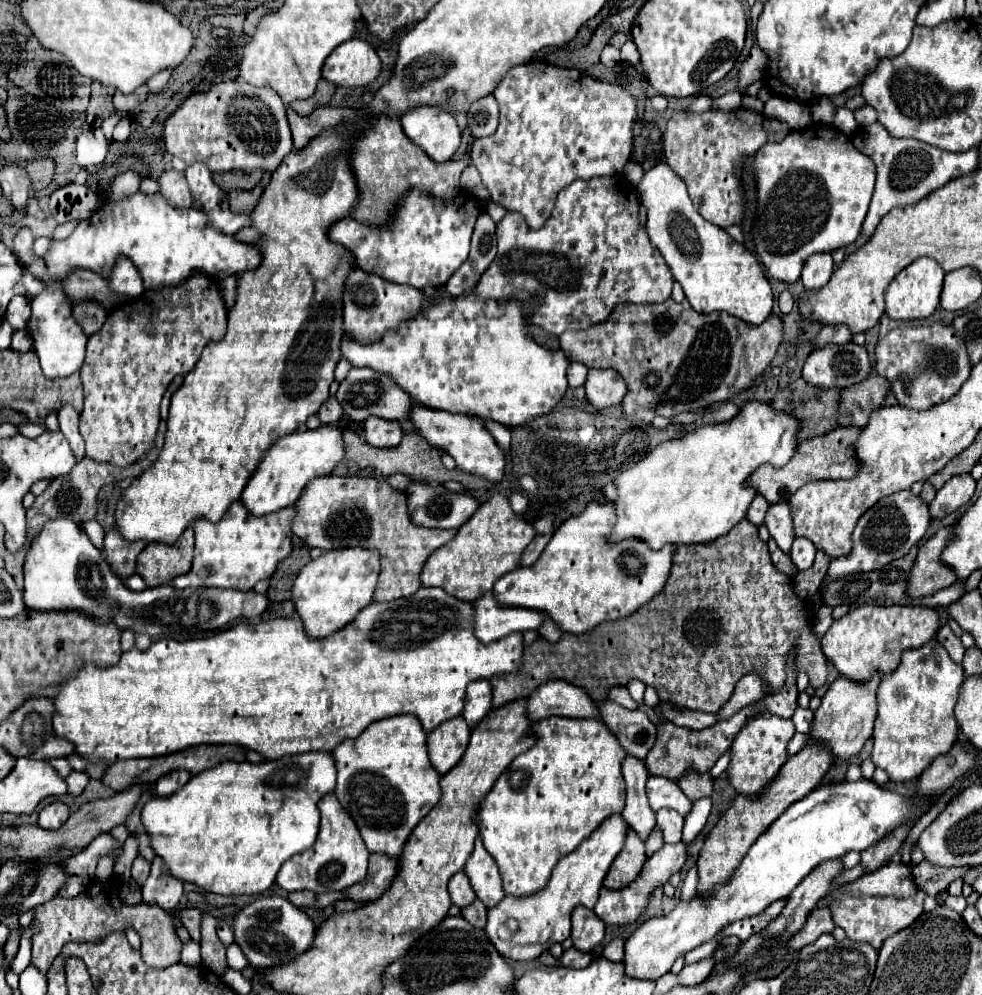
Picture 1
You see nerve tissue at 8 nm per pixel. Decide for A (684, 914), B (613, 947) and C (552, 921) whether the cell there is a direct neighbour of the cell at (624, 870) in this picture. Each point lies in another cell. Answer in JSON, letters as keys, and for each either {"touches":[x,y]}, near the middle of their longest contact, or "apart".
{"A":"apart","B":"apart","C":{"touches":[615,857]}}

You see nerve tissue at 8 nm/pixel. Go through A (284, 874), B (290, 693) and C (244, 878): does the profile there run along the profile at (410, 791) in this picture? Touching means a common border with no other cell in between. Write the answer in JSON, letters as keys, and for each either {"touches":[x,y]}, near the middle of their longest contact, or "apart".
{"A":{"touches":[353,822]},"B":{"touches":[378,720]},"C":{"touches":[335,770]}}

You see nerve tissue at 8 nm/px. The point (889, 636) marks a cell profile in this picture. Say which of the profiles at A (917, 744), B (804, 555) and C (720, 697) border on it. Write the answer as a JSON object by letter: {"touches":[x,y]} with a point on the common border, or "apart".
{"A":{"touches":[906,650]},"B":"apart","C":{"touches":[823,651]}}

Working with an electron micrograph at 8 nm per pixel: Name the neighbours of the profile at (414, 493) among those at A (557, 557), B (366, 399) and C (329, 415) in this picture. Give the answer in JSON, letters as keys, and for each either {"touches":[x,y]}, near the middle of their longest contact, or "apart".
{"A":"apart","B":"apart","C":"apart"}

